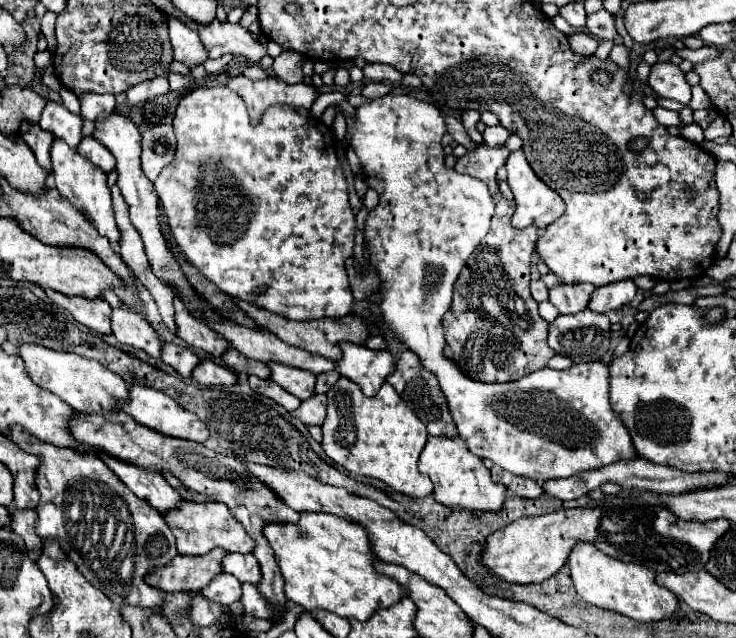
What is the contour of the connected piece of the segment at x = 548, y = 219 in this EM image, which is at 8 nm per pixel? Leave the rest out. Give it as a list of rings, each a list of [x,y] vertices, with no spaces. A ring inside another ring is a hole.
[[[522,150],[510,152],[508,160],[506,160],[506,170],[508,170],[508,186],[514,194],[516,200],[516,212],[512,216],[512,226],[514,228],[526,228],[526,226],[538,226],[538,228],[546,228],[548,224],[552,224],[554,220],[558,220],[564,214],[564,202],[558,196],[558,192],[550,190],[530,168],[528,160],[524,158]]]

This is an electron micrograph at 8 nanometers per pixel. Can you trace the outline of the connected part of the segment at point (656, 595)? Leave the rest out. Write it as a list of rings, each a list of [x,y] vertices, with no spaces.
[[[576,544],[568,564],[576,594],[596,608],[628,616],[636,622],[658,622],[664,618],[674,618],[678,610],[678,598],[654,582],[652,570],[606,556],[594,544]]]

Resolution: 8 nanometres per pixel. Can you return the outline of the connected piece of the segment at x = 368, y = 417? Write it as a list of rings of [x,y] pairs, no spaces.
[[[342,376],[326,396],[328,416],[322,424],[322,448],[332,462],[350,474],[382,480],[392,490],[410,498],[432,494],[432,482],[418,472],[418,458],[428,442],[428,432],[388,382],[382,384],[376,396],[368,398],[356,382]]]

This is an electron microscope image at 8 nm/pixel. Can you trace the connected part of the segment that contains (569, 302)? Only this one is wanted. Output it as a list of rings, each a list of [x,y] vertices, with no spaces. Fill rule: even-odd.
[[[558,284],[550,288],[550,302],[560,310],[560,314],[574,314],[588,308],[592,292],[592,284]]]

